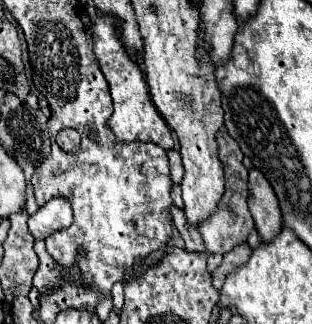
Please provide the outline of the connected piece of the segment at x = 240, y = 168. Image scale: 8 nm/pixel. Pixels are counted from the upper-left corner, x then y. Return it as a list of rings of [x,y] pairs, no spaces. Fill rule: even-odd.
[[[221,129],[217,133],[217,143],[219,143],[219,159],[221,159],[223,169],[225,169],[225,193],[219,201],[217,213],[199,225],[199,233],[203,235],[203,241],[211,253],[225,255],[225,253],[233,251],[237,245],[247,243],[247,237],[255,229],[255,223],[253,223],[253,217],[251,217],[249,207],[247,207],[247,195],[249,195],[247,175],[249,175],[249,171],[243,165],[243,153],[239,151],[239,145],[235,143],[235,139],[231,139],[227,135],[225,129]]]

